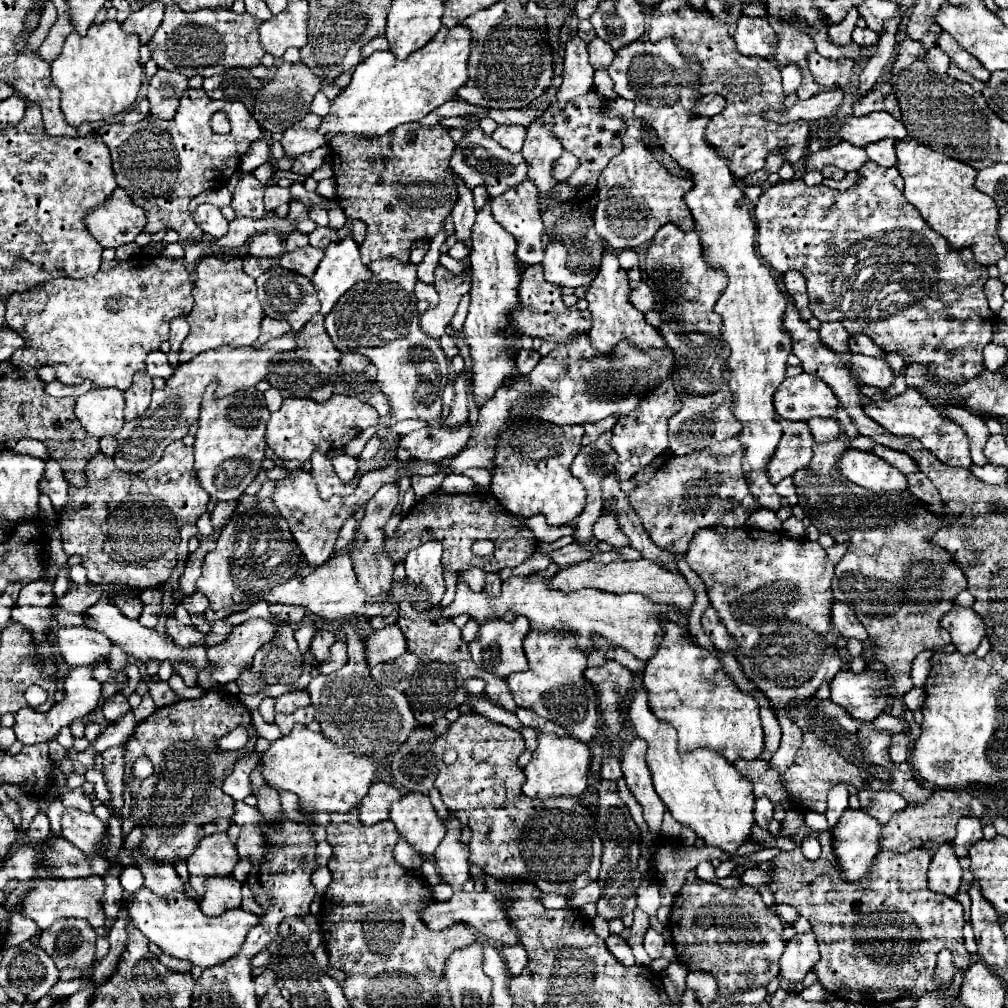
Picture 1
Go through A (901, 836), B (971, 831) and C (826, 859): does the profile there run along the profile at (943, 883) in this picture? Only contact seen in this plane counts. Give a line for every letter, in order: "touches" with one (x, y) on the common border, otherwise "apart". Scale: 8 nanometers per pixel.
A: touches (940, 845)
B: touches (953, 850)
C: touches (927, 881)

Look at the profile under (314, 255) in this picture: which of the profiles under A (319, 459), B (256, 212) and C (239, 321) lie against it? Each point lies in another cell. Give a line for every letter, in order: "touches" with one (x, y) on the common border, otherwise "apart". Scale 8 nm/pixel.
A: apart
B: apart
C: apart

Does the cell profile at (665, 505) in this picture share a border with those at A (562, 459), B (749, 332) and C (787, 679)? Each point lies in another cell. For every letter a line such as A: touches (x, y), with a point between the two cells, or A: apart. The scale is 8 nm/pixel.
A: apart
B: touches (744, 473)
C: touches (709, 526)

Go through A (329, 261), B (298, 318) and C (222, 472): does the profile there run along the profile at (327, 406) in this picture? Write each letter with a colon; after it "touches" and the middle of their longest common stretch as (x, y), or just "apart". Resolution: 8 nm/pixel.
A: apart
B: apart
C: touches (266, 431)

